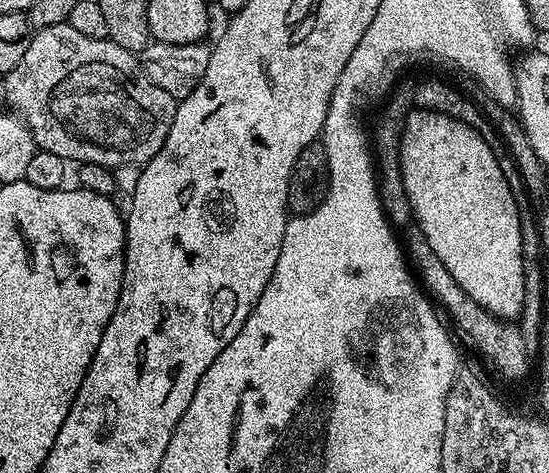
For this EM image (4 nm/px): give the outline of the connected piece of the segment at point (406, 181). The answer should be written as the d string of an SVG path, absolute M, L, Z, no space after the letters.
M428 107L414 108L406 117L405 128L401 131L401 178L403 187L407 191L412 220L415 222L416 228L423 231L427 243L431 243L431 251L435 251L435 255L439 255L439 263L443 263L443 267L447 267L447 271L451 271L451 279L455 279L455 283L459 287L463 287L463 291L467 295L471 295L471 299L475 299L475 303L482 305L486 313L491 313L498 319L520 318L521 310L525 308L525 255L521 252L523 235L519 223L519 207L515 207L515 195L511 191L511 187L507 187L503 167L499 167L499 159L491 151L491 147L483 139L483 135L479 135L477 129L473 129L467 123L454 117L435 113Z

